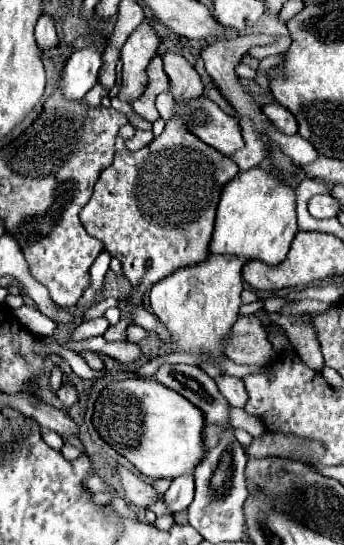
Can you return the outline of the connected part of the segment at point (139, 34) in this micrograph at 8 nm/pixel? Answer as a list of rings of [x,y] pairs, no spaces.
[[[144,18],[120,50],[120,58],[124,62],[122,88],[118,94],[120,100],[130,102],[142,94],[142,88],[146,86],[146,66],[150,64],[150,58],[154,56],[158,44],[160,38],[154,30],[152,20]]]

